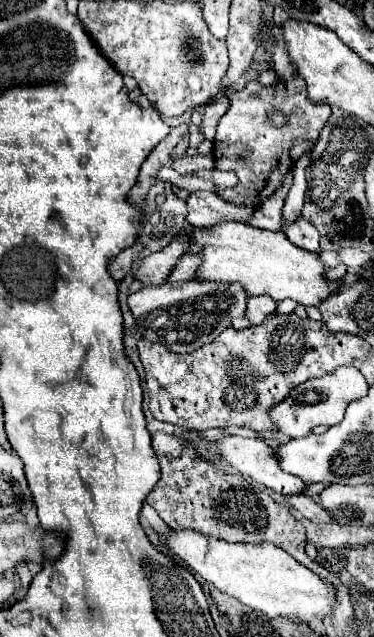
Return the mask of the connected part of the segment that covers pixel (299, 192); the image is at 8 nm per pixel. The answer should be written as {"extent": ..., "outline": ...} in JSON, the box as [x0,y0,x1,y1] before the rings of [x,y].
{"extent":[283,150,311,222],"outline":[[[311,150],[297,160],[295,168],[293,168],[293,174],[295,174],[295,182],[287,194],[287,200],[285,200],[285,206],[283,206],[283,220],[285,222],[293,222],[299,214],[301,214],[301,208],[303,208],[303,194],[305,194],[305,168],[309,166],[309,160],[311,160]]]}

